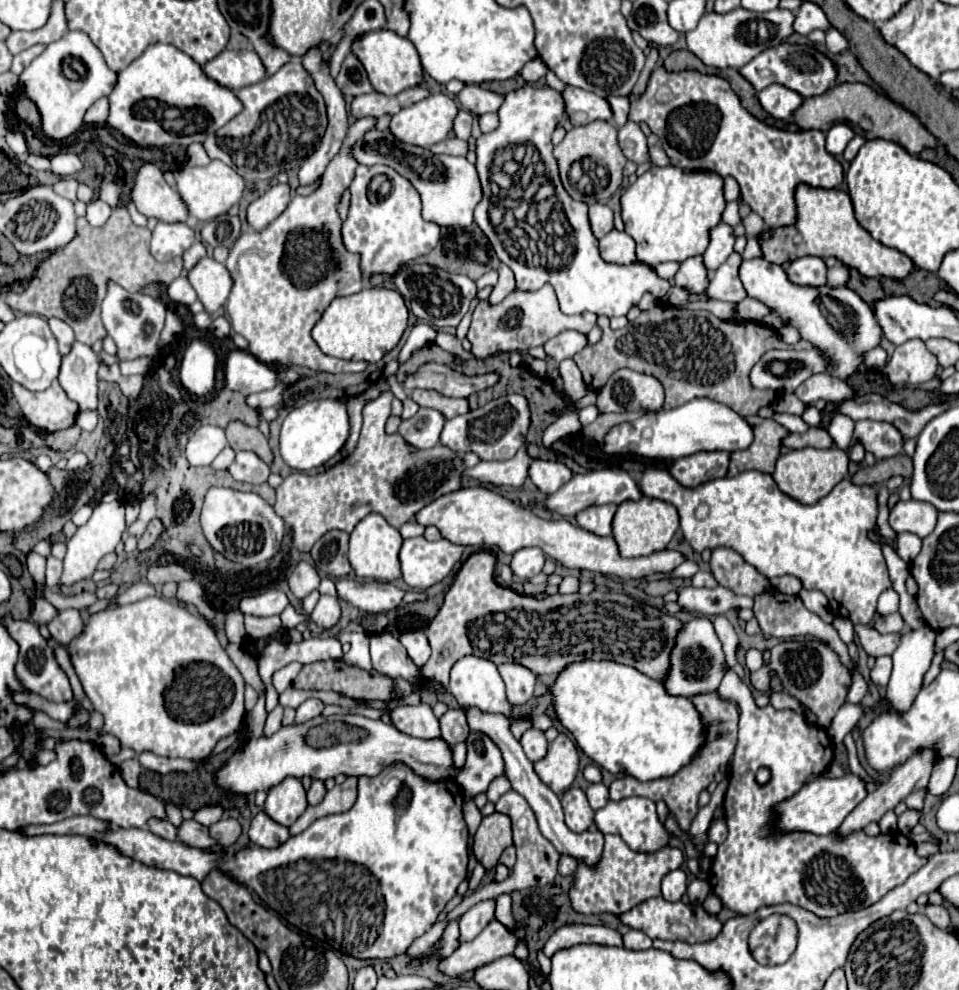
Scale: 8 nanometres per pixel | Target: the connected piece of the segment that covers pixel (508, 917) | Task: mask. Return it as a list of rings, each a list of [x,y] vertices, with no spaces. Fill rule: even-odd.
[[[502,894],[495,900],[495,918],[507,928],[514,928],[515,919],[511,911],[512,899],[510,894]]]

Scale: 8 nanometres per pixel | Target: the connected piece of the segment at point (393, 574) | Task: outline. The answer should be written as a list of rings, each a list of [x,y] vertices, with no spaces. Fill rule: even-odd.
[[[368,514],[364,520],[356,524],[356,528],[350,534],[350,566],[354,568],[358,578],[374,578],[382,582],[394,582],[400,578],[400,562],[398,562],[398,550],[402,546],[402,536],[384,516],[380,514]]]

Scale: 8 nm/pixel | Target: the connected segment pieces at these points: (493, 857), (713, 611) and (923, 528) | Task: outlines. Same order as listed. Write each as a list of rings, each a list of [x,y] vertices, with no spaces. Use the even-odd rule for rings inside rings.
[[[494,812],[492,816],[486,816],[482,820],[478,832],[474,834],[474,856],[486,870],[492,870],[498,864],[504,848],[508,848],[510,844],[512,844],[510,818]]]
[[[724,586],[716,588],[680,588],[678,592],[678,604],[680,608],[688,610],[696,616],[718,616],[726,614],[728,610],[740,610],[740,608],[752,608],[752,598],[748,596],[736,596],[734,592],[728,592]]]
[[[908,500],[908,502],[898,502],[890,510],[888,522],[898,534],[912,532],[918,534],[920,538],[926,538],[934,530],[936,518],[938,510],[932,504],[920,500]]]

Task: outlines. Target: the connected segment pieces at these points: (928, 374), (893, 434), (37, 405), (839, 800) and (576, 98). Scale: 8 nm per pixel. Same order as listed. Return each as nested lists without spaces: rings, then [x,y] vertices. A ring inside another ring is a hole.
[[[908,340],[902,346],[896,346],[890,364],[886,364],[884,374],[888,380],[898,386],[902,382],[924,384],[936,376],[938,360],[928,352],[924,340]]]
[[[858,420],[850,446],[856,444],[862,444],[866,452],[872,452],[876,460],[884,460],[902,450],[902,434],[888,422]]]
[[[14,382],[12,394],[18,400],[24,418],[44,432],[64,430],[76,422],[78,406],[66,396],[58,382],[54,382],[44,392],[30,392]]]
[[[846,772],[842,778],[820,776],[808,782],[790,800],[784,800],[774,808],[774,812],[778,814],[778,828],[784,832],[806,830],[814,834],[832,834],[844,822],[848,812],[852,812],[852,808],[856,808],[856,804],[864,800],[866,794],[868,794],[866,782],[852,772]]]
[[[568,86],[562,92],[562,96],[566,100],[566,112],[570,116],[570,122],[574,126],[582,126],[594,120],[604,120],[604,122],[612,120],[612,108],[608,100],[596,96],[594,92],[586,92],[582,88]]]

